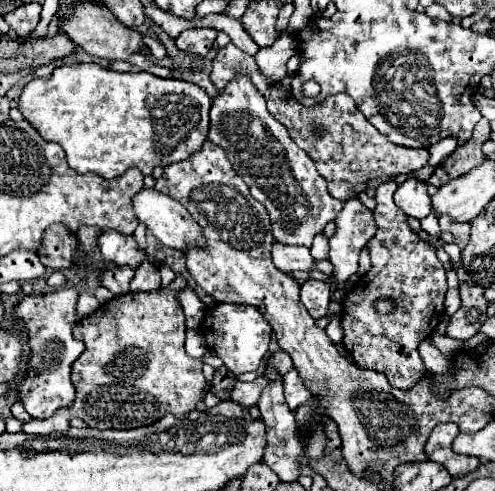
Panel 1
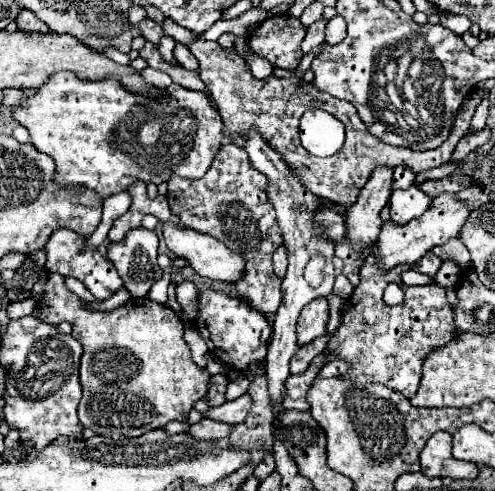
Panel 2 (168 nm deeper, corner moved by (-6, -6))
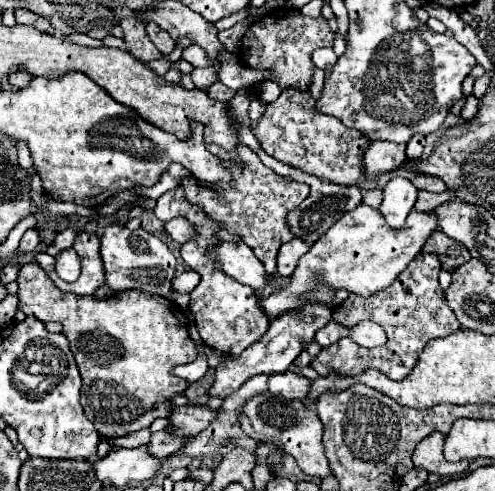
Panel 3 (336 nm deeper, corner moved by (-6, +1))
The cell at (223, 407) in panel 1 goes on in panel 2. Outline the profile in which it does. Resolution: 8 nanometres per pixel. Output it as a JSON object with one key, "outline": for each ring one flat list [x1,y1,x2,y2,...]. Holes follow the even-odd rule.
{"outline":[[203,418,201,422,193,424,189,428,189,432,199,440,209,440,209,438,227,438,231,434,231,428,233,424,227,424,227,422,219,422,219,420,213,420,213,418]]}

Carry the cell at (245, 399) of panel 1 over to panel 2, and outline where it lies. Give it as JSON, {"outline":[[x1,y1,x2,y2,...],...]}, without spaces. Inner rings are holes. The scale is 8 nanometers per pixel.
{"outline":[[243,394,243,396,229,400,217,408,211,408,205,416,211,416,213,420,221,420,221,422,229,422,229,424,239,424,249,416,251,406,253,406,251,396]]}

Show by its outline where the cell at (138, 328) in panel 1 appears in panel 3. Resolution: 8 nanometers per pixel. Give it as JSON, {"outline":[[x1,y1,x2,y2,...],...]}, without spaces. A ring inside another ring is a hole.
{"outline":[[25,263,17,277,19,283,19,307,25,315,33,315,43,323,55,321,61,323,61,333,69,339,69,347,75,355,75,363,83,377,81,387,81,405,85,409,87,419,95,425,101,435,117,437,127,435,131,431,139,431,149,427,157,417,167,417,167,409,171,409,169,397,183,393,189,385,187,381,173,377,171,369,175,365,191,363,197,359,199,351,187,331,187,317,183,309,161,295,147,295,143,291,119,291,111,293,103,299,83,297,73,293,63,293,55,287,55,283,47,277,47,273,37,263]]}

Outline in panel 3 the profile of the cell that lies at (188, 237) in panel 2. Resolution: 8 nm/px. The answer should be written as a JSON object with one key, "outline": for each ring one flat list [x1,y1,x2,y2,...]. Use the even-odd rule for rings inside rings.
{"outline":[[221,243,209,253,221,263,223,271,235,281,249,285,251,289,263,289,269,283,269,275,263,263,253,255,245,243]]}

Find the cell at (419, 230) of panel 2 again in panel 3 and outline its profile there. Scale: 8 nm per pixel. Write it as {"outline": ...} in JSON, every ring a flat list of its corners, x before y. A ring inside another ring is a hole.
{"outline":[[361,203,353,211,345,213,327,233,323,233,315,241,315,245,299,259,299,265,291,275,291,281,285,287,271,293,267,299,259,301,259,309,269,319,277,319,291,311,299,315,307,303,315,303,309,295,315,293,315,289,321,283,327,285,333,293,345,289,359,297,371,297,373,293,391,285,395,277,401,271,405,271,405,267,415,259,415,255,421,251,423,243,435,229,435,215,421,213,415,209,407,217,405,227,391,229,383,221,383,215,377,213,377,209]]}

